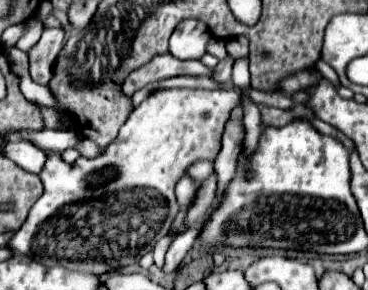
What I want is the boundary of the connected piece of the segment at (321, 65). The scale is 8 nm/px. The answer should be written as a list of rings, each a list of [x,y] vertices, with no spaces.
[[[319,59],[319,61],[316,63],[316,69],[317,71],[320,72],[320,74],[324,78],[331,81],[331,83],[333,83],[336,89],[340,86],[340,81],[339,81],[337,73],[325,61],[323,61],[322,59]]]

